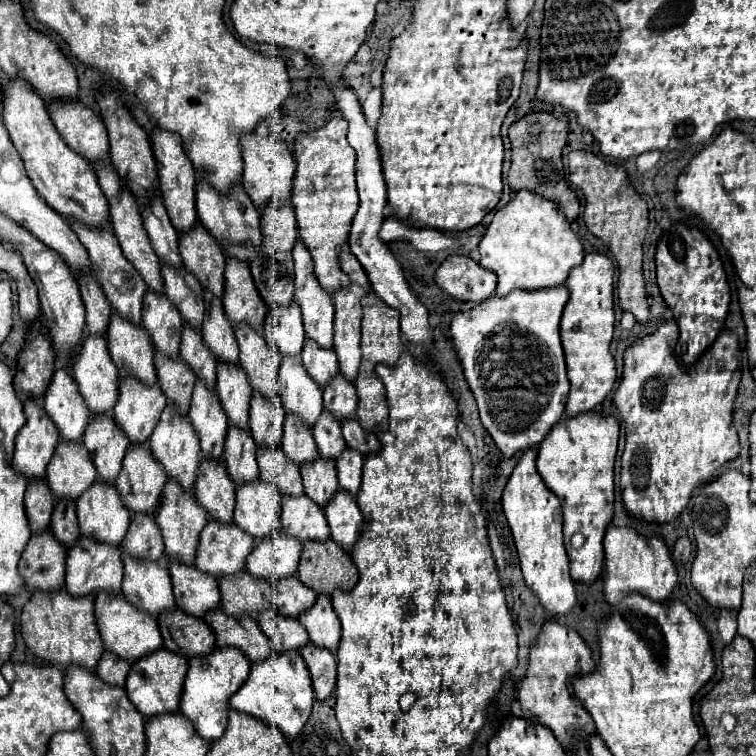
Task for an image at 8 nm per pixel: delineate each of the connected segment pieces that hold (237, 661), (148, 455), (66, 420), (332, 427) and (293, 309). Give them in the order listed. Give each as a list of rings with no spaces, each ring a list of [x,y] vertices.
[[[215,647],[209,655],[197,655],[189,659],[189,671],[179,703],[181,713],[195,725],[197,733],[207,741],[217,741],[229,717],[229,699],[249,677],[251,663],[237,647]]]
[[[129,445],[121,473],[115,479],[125,505],[131,511],[155,511],[165,481],[165,469],[153,457],[149,445]]]
[[[57,369],[51,377],[43,405],[47,415],[57,425],[61,439],[79,441],[83,437],[91,415],[73,375],[67,369]]]
[[[323,411],[319,415],[319,419],[313,425],[313,435],[319,447],[319,453],[329,457],[329,459],[337,459],[339,451],[345,449],[345,439],[341,435],[341,427],[335,415]]]
[[[293,301],[287,307],[269,309],[265,321],[265,335],[283,357],[299,355],[305,343],[305,331],[301,327],[301,307],[297,307],[297,303]]]

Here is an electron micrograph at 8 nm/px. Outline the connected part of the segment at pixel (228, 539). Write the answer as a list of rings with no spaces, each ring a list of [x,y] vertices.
[[[209,519],[199,535],[195,567],[215,577],[233,575],[245,567],[245,557],[251,553],[255,539],[245,535],[235,523]]]

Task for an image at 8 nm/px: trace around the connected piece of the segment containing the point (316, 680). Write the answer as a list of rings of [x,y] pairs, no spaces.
[[[307,643],[301,649],[301,655],[311,671],[311,679],[313,679],[313,689],[315,689],[315,697],[319,701],[327,699],[333,689],[335,689],[335,681],[337,681],[337,663],[335,663],[335,655],[325,649],[325,647],[317,647],[313,643]]]

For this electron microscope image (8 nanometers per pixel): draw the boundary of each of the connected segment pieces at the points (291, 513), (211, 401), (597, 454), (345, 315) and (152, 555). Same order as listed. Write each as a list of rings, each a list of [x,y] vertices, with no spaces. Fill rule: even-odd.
[[[305,493],[293,497],[283,495],[283,513],[281,513],[281,531],[301,541],[307,539],[327,539],[329,525],[323,513],[323,507],[309,499]]]
[[[197,379],[195,383],[189,417],[193,427],[197,429],[203,455],[219,459],[223,455],[229,421],[221,407],[221,401],[217,401],[215,391],[209,389],[205,381]]]
[[[589,411],[585,415],[559,419],[539,445],[537,471],[545,485],[563,503],[563,535],[573,581],[593,583],[603,567],[603,535],[613,519],[613,465],[619,441],[619,421],[613,415]],[[581,533],[585,543],[575,549],[571,537]]]
[[[343,247],[339,251],[339,263],[341,263],[341,271],[347,273],[349,277],[349,287],[337,291],[335,297],[335,353],[339,357],[339,371],[349,379],[355,381],[357,377],[357,369],[359,369],[359,361],[361,361],[361,297],[365,295],[365,291],[371,289],[371,283],[361,267],[361,263],[357,261],[357,257],[351,255],[351,251],[347,247]]]
[[[133,513],[129,531],[121,543],[121,551],[133,557],[157,561],[165,551],[161,529],[157,529],[153,513]]]

